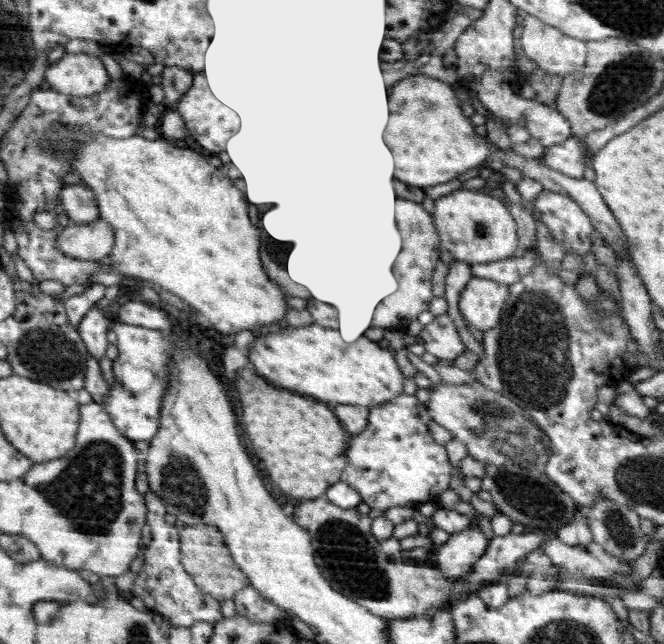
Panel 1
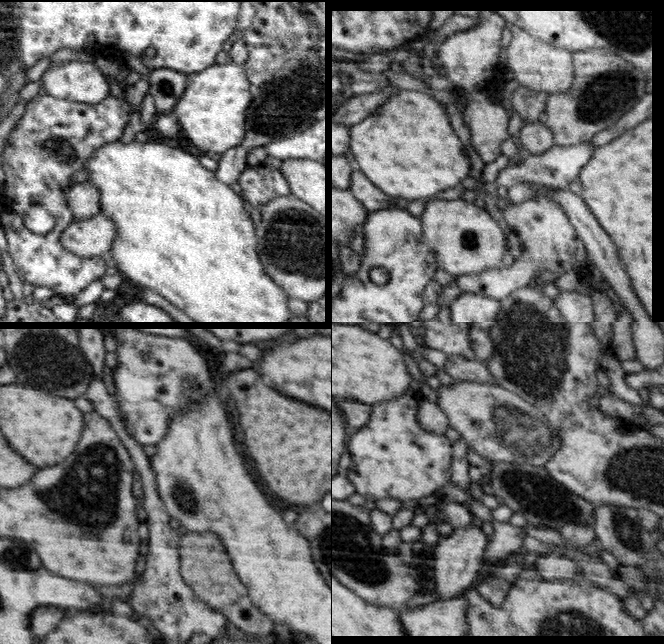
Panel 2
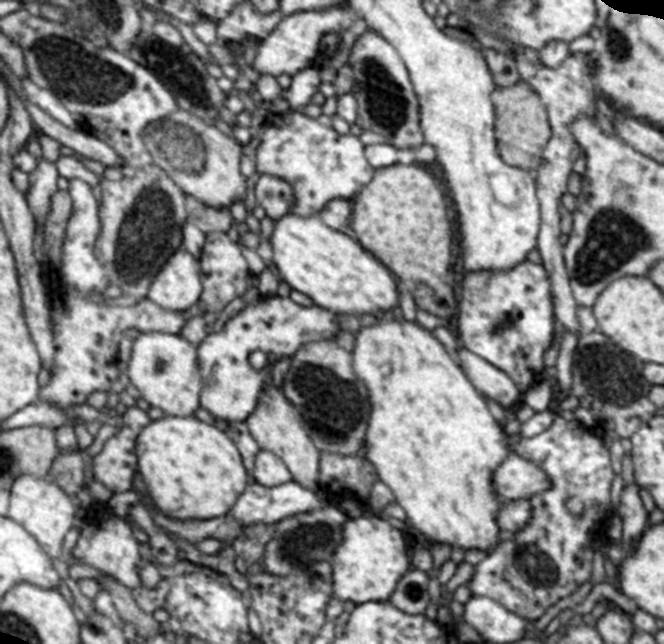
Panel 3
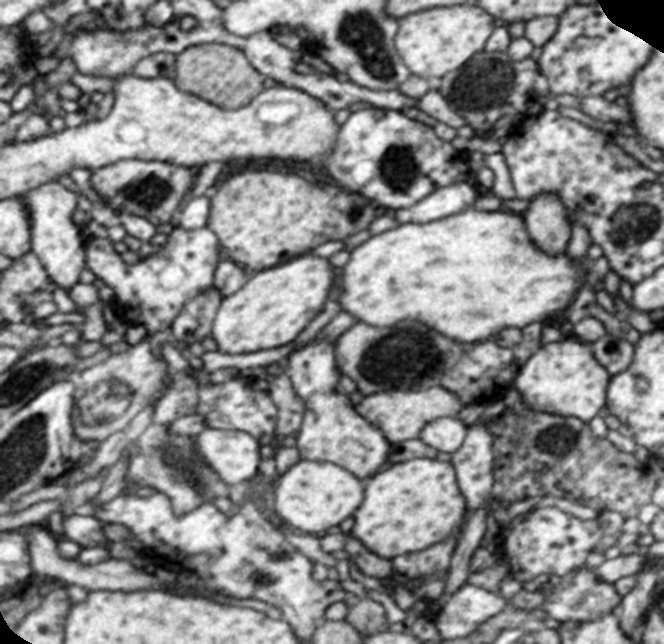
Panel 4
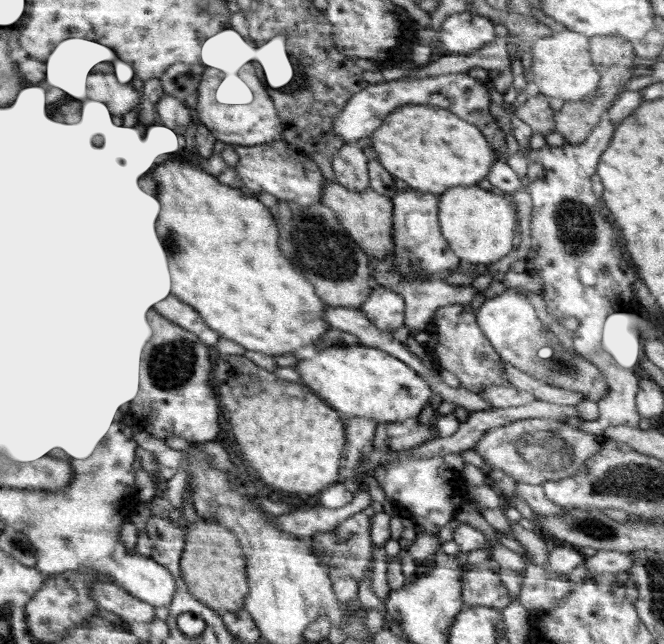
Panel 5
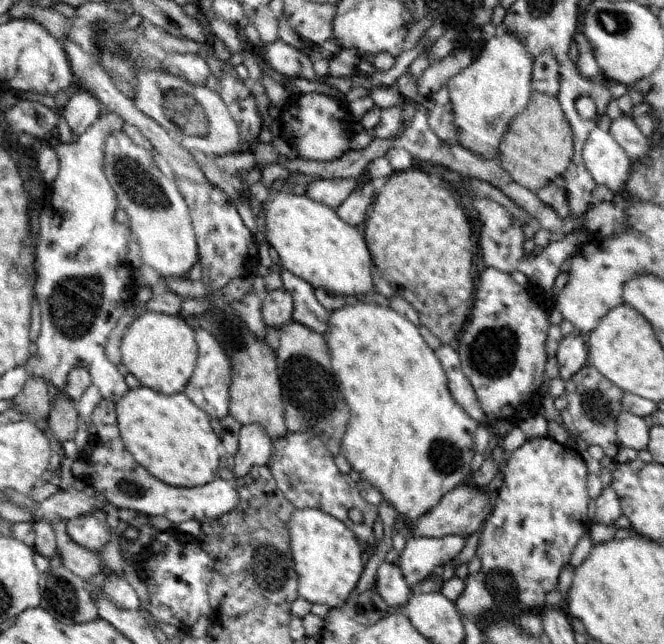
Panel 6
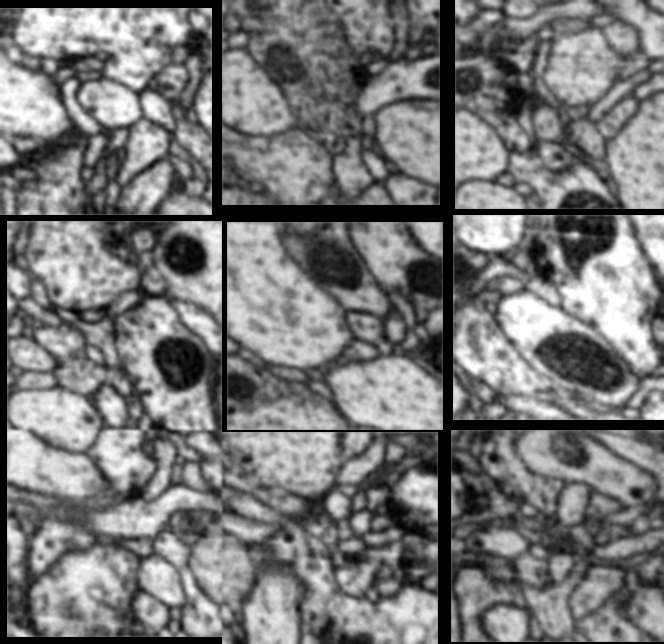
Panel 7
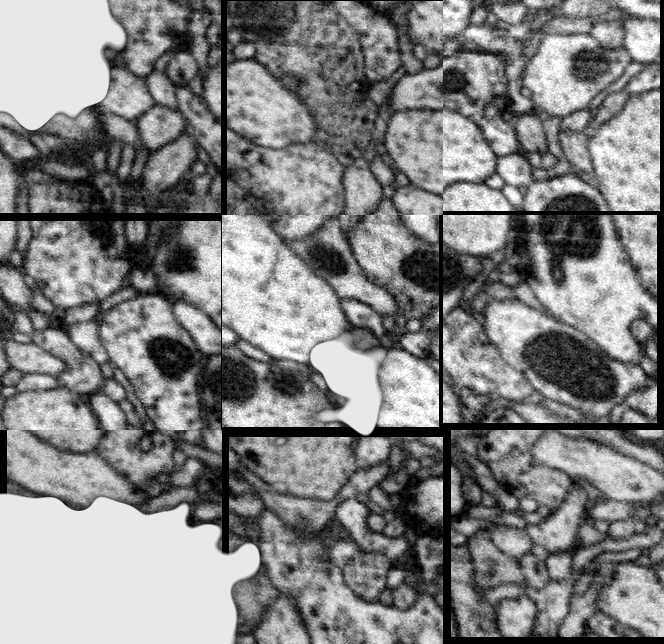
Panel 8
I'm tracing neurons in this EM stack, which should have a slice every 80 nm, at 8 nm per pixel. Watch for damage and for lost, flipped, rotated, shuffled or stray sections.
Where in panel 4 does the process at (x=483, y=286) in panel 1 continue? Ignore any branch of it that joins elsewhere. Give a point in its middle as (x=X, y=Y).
(x=233, y=455)

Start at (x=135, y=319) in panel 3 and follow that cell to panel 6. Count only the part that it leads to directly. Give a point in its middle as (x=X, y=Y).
(x=82, y=279)

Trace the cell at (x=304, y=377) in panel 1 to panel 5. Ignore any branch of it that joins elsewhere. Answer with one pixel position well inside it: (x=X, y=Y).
(x=366, y=381)

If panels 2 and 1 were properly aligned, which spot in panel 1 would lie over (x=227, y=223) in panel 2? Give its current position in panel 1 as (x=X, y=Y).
(x=234, y=221)

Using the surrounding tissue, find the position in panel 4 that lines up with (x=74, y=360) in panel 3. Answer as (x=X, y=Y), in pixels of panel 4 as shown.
(x=272, y=576)

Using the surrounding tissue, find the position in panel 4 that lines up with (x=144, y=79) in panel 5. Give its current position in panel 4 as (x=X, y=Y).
(x=639, y=329)

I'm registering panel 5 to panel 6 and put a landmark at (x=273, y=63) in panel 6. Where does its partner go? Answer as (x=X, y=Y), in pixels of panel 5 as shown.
(x=493, y=533)

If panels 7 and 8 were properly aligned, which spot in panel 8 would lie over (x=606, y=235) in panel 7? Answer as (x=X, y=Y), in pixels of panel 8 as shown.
(x=588, y=237)

